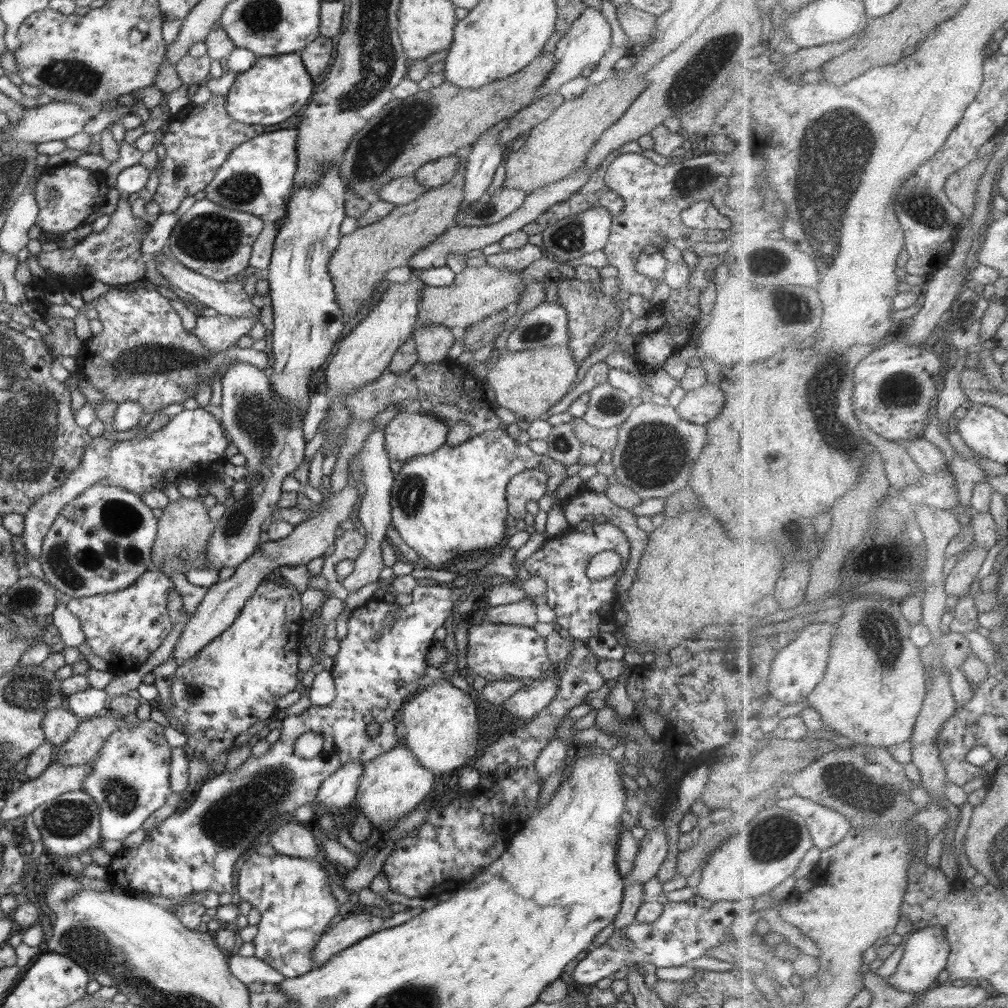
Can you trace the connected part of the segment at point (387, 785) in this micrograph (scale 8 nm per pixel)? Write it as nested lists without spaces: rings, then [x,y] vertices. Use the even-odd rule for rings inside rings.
[[[402,742],[392,747],[388,752],[380,754],[364,765],[360,776],[360,786],[357,787],[353,805],[357,811],[364,813],[371,821],[371,841],[378,842],[383,834],[381,826],[388,820],[403,816],[412,811],[420,802],[431,798],[434,783],[434,773],[416,761],[416,755]]]

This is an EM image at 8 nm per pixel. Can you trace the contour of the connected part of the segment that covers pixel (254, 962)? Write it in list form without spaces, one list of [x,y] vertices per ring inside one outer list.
[[[230,955],[227,963],[232,975],[245,985],[254,982],[280,984],[287,980],[282,973],[255,956]]]

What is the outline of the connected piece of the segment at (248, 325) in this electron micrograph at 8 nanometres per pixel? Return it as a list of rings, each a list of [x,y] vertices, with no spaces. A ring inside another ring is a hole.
[[[198,315],[194,335],[202,341],[209,356],[224,351],[230,345],[236,345],[239,338],[249,334],[250,329],[257,324],[259,317],[238,317],[232,319],[228,315],[206,317]]]

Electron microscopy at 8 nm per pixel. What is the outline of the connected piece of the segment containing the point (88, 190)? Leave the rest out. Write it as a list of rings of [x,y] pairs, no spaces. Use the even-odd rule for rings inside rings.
[[[75,162],[49,168],[40,174],[34,195],[40,208],[36,225],[44,233],[68,233],[82,225],[88,216],[96,213],[106,203],[109,187],[102,174],[80,168]],[[54,190],[56,197],[52,199],[48,192]]]

